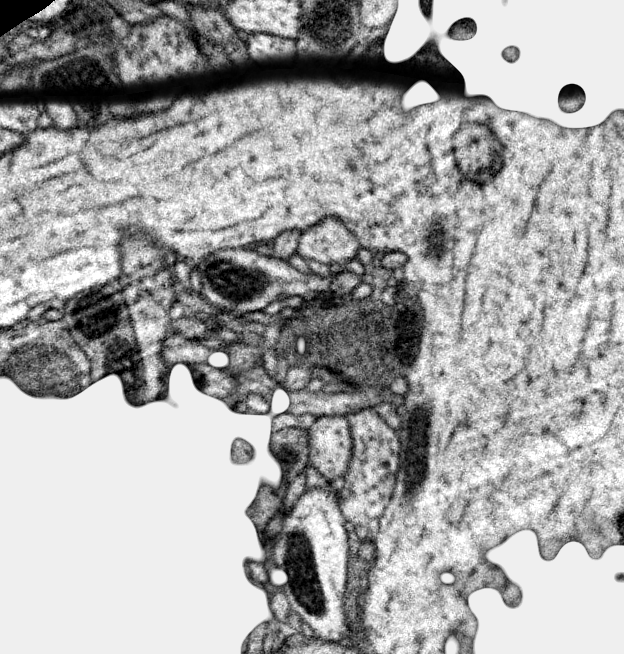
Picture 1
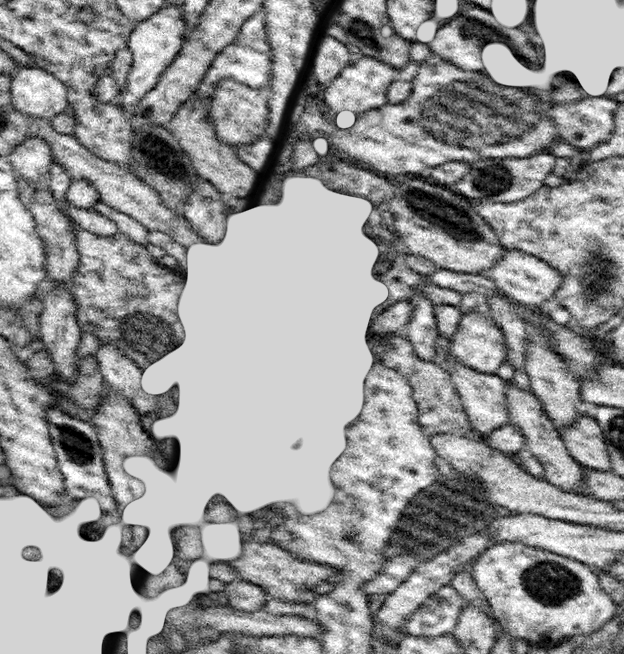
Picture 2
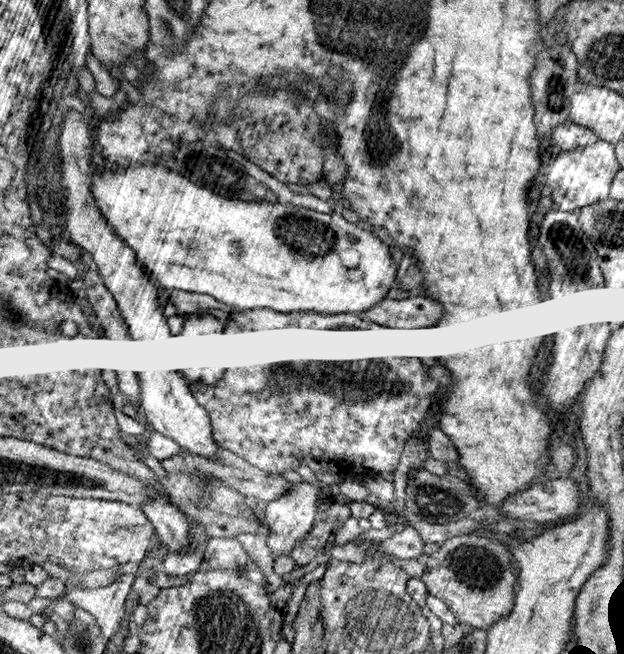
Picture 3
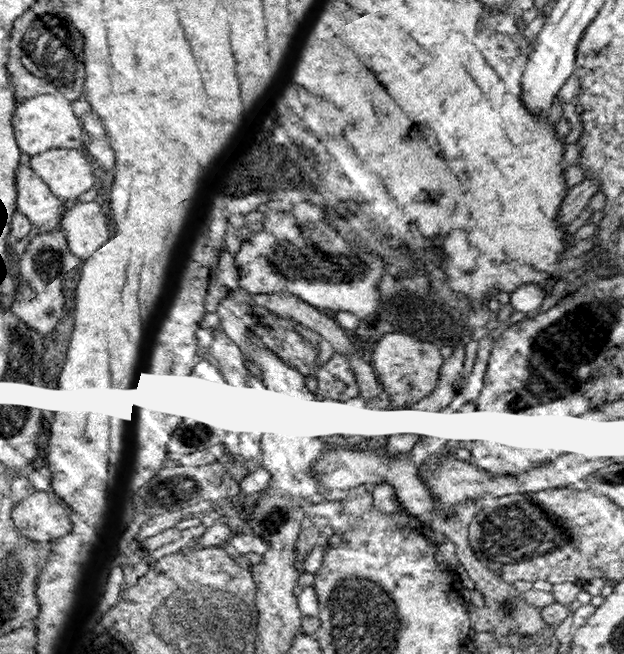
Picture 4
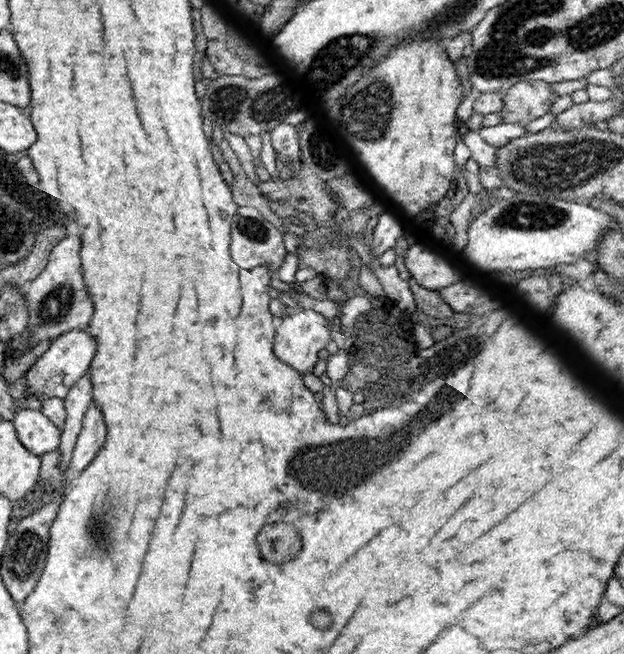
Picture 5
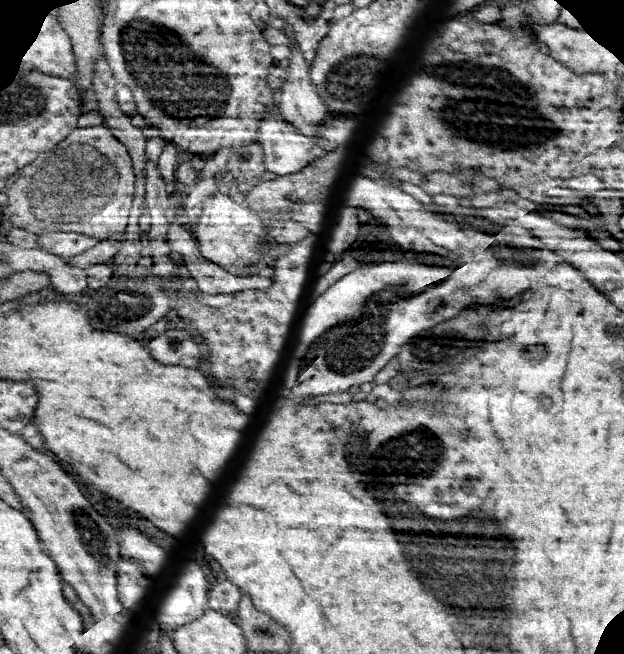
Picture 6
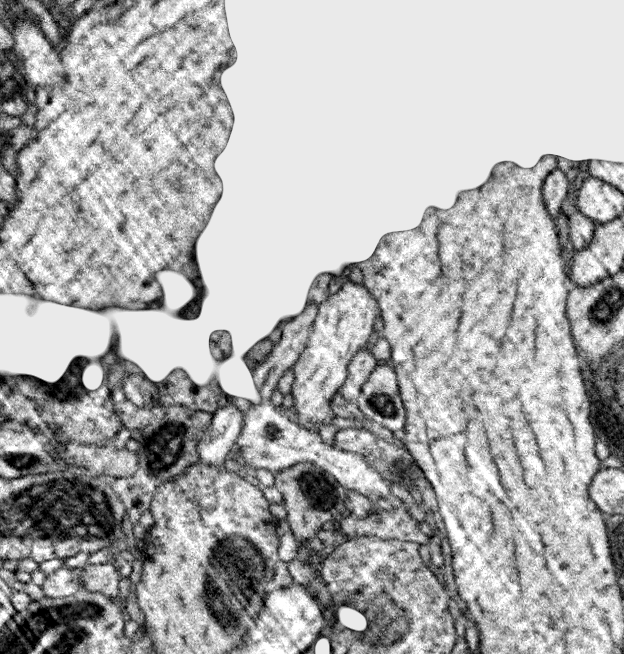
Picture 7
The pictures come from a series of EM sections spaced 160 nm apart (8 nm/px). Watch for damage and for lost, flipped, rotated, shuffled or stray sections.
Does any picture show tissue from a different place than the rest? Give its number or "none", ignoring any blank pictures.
2

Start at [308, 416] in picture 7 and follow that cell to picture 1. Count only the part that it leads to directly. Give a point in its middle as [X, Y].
[330, 240]

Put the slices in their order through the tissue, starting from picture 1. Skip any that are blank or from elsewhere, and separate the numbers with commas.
1, 5, 7, 4, 6, 3

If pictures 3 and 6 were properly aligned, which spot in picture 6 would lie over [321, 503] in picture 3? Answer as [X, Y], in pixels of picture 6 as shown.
[195, 232]

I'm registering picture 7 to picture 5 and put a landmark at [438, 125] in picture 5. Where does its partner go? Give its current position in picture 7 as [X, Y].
[167, 547]

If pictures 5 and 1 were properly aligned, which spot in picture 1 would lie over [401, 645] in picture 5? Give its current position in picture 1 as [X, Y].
[623, 226]

